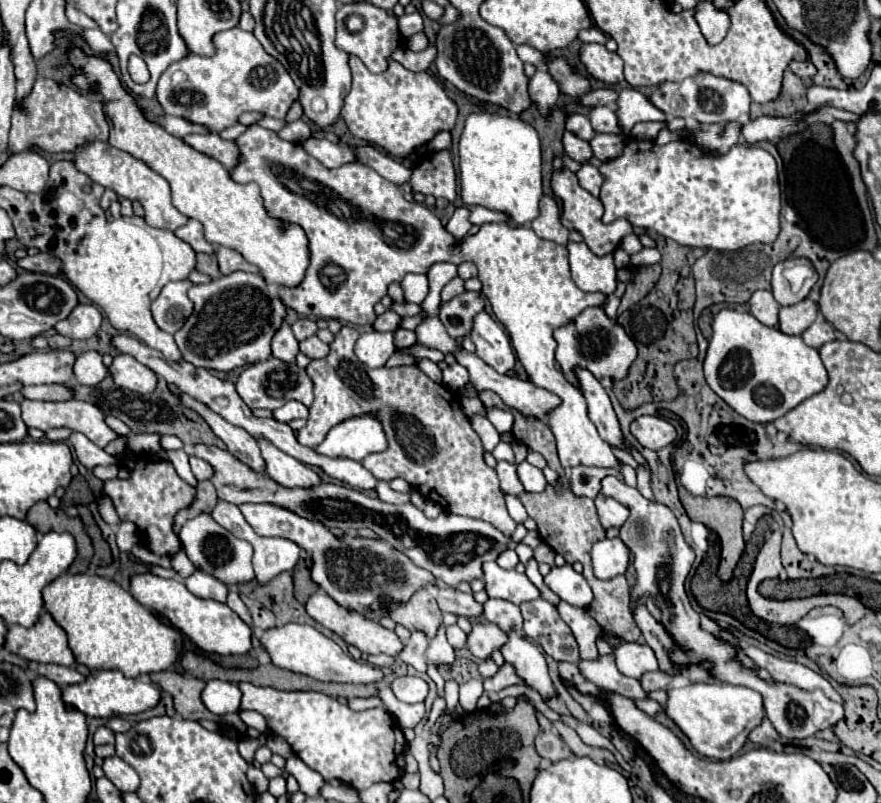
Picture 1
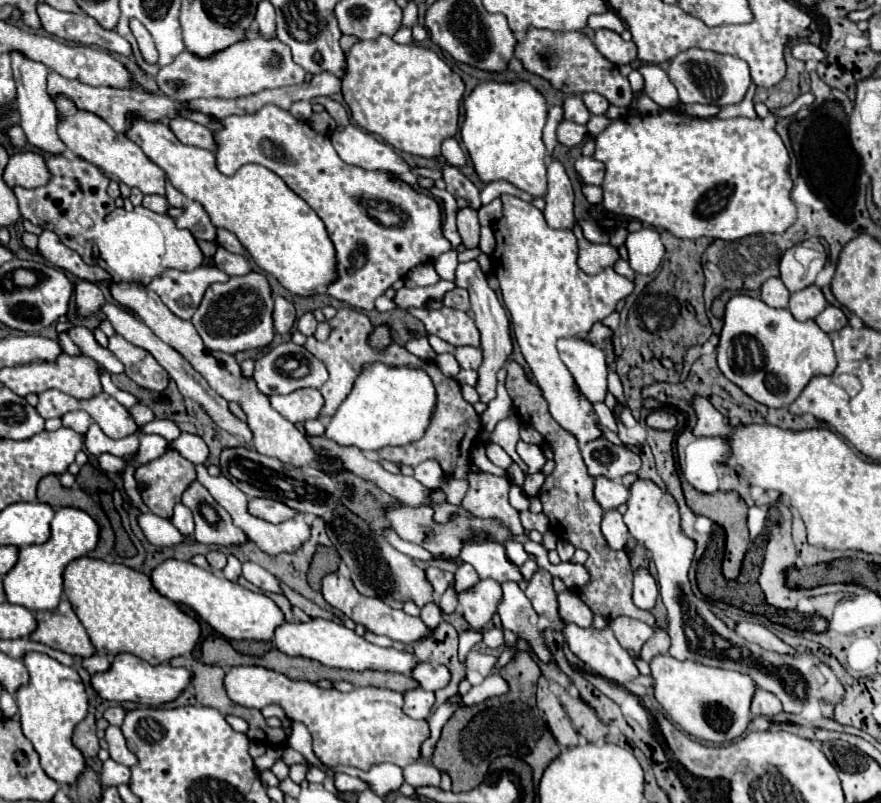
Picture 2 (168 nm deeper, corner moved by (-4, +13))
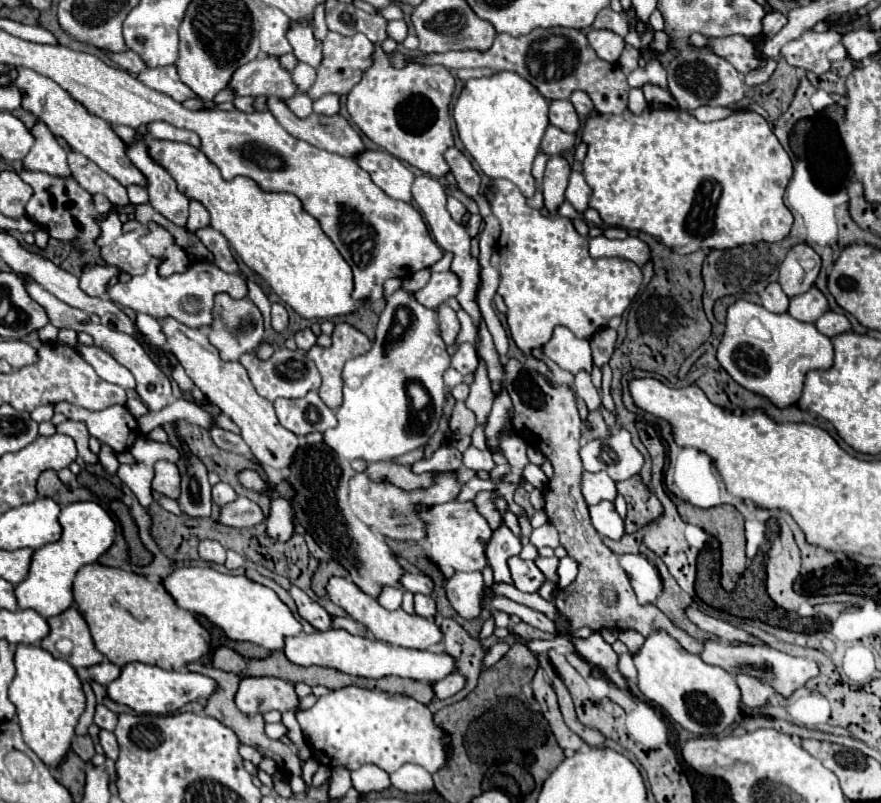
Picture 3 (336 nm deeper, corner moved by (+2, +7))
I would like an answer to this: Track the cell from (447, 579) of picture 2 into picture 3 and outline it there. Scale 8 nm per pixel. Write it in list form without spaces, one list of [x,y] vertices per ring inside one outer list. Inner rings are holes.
[[[404,573],[400,577],[400,585],[410,593],[424,593],[424,595],[430,595],[432,587],[434,587],[432,579],[424,573],[416,573],[416,575],[414,573]]]

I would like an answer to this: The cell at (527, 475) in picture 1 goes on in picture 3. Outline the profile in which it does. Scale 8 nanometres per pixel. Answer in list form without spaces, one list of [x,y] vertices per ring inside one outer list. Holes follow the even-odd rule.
[[[512,435],[512,437],[506,437],[506,439],[500,439],[498,443],[502,455],[508,459],[508,463],[514,467],[514,471],[522,471],[526,465],[528,465],[528,459],[526,459],[526,441],[518,435]]]

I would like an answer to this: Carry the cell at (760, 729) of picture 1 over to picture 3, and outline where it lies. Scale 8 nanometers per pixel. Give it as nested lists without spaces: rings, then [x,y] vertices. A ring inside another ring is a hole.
[[[736,675],[736,683],[740,687],[742,693],[742,703],[746,707],[762,707],[770,701],[770,695],[774,693],[774,689],[768,683],[762,683],[758,677],[752,675]]]

